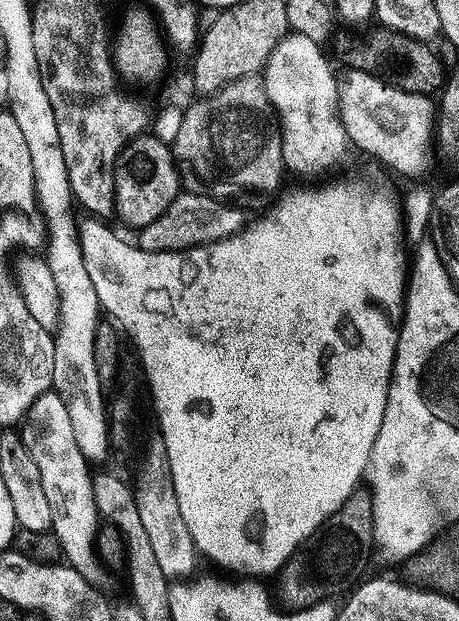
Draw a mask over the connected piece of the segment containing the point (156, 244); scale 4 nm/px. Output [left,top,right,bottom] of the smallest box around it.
[138,192,248,254]

